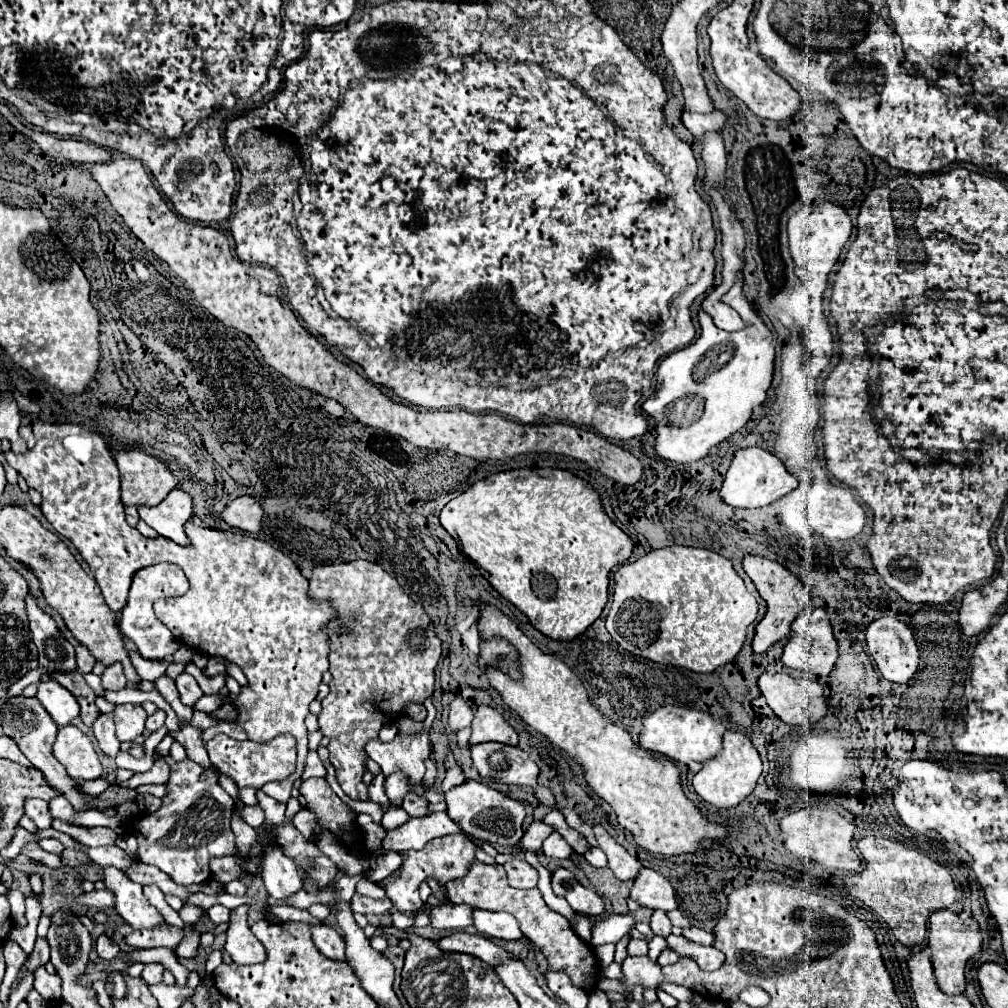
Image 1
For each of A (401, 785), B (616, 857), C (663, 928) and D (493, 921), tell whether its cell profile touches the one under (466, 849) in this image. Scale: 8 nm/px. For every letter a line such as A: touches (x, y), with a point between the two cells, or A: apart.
A: apart
B: apart
C: apart
D: apart

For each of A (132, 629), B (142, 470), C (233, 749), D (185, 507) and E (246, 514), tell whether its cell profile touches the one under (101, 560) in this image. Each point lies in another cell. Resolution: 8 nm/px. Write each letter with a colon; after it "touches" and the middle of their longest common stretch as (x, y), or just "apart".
A: touches (160, 598)
B: touches (119, 479)
C: touches (296, 754)
D: touches (174, 541)
E: touches (240, 530)

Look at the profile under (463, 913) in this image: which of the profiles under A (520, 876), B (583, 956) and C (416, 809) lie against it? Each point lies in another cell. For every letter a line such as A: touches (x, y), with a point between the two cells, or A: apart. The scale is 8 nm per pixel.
A: apart
B: touches (462, 904)
C: apart

